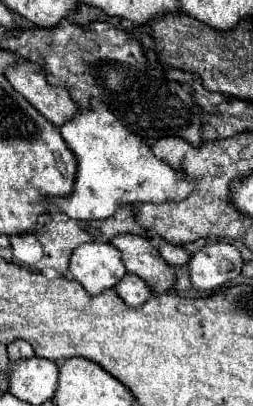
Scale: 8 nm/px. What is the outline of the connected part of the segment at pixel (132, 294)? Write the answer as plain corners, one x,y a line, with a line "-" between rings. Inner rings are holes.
126,274
118,286
116,286
116,292
118,296
122,296
122,300
130,306
138,306
138,304
144,304
152,294
154,294
154,288
142,280
140,276
136,274

